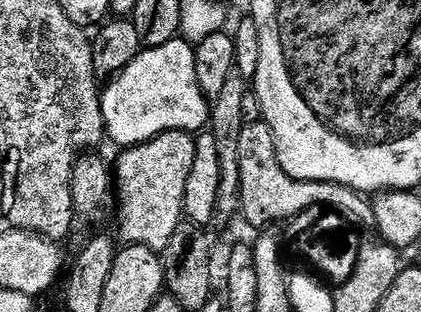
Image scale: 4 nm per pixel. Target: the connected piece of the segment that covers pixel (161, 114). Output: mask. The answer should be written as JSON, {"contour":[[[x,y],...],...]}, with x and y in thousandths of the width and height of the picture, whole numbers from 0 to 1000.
{"contour":[[[418,122],[392,135],[392,147],[352,154],[330,170],[328,186],[295,231],[261,260],[242,285],[245,391],[249,423],[283,458],[285,478],[314,474],[321,462],[342,462],[349,449],[373,442],[387,423],[470,426],[496,397],[496,321],[482,304],[473,272],[468,212],[463,208],[463,154],[442,125]]]}

